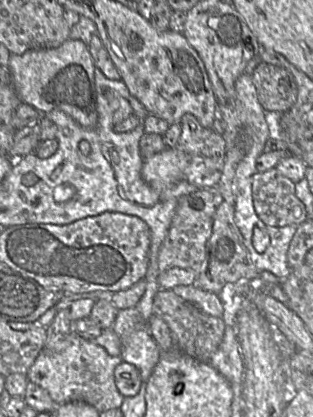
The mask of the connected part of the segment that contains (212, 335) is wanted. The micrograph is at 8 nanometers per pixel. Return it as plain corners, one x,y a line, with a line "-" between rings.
171,289
157,291
153,299
152,314
161,317
167,323
173,346
198,361
209,362
224,338
226,325
222,317
204,313
199,307
184,300

